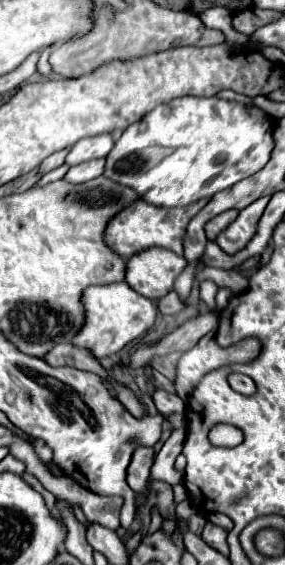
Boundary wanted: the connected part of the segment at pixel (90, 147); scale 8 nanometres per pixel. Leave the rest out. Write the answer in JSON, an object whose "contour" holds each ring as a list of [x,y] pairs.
{"contour":[[[97,134],[97,136],[91,136],[91,138],[83,138],[81,142],[77,142],[73,146],[73,150],[69,152],[65,162],[69,166],[75,166],[75,164],[87,162],[87,160],[93,160],[93,158],[103,158],[113,148],[113,142],[115,142],[113,134]]]}

